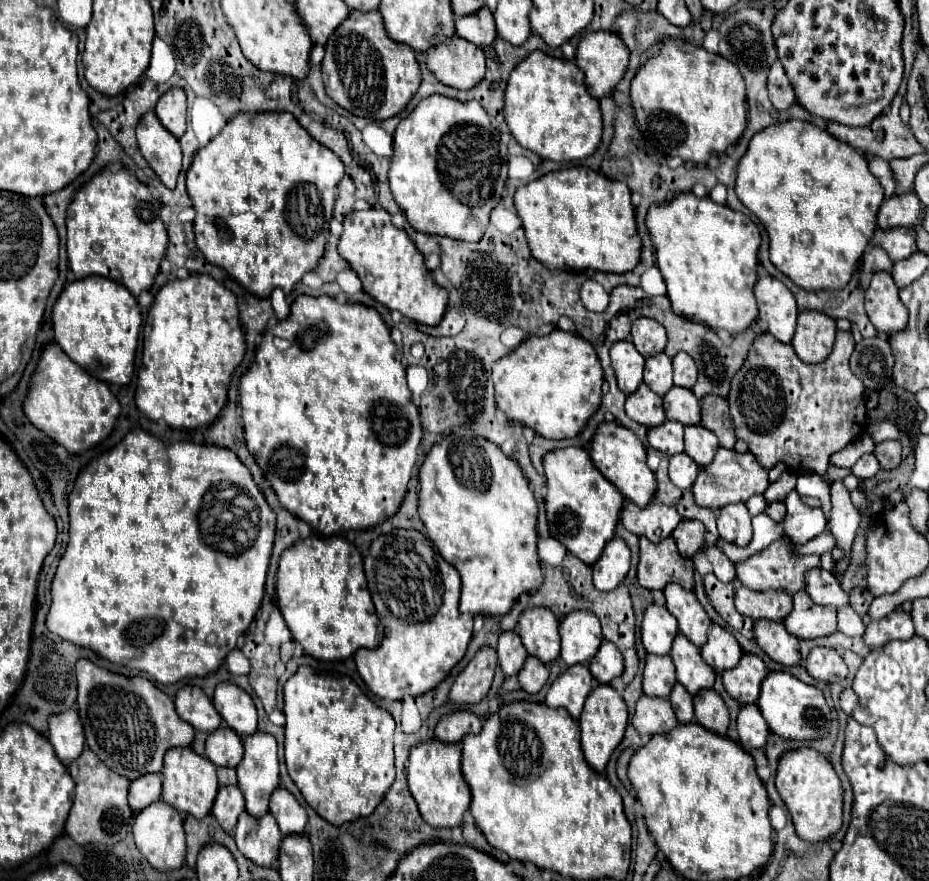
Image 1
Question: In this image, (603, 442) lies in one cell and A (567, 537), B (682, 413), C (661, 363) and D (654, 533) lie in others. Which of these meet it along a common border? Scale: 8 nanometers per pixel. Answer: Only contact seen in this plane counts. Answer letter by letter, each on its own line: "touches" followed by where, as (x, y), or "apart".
A: touches (604, 475)
B: apart
C: apart
D: touches (637, 504)

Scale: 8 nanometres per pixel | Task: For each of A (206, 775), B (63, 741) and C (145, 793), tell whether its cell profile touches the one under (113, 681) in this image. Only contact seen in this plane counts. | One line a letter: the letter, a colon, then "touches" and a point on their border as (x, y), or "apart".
A: touches (167, 750)
B: touches (82, 725)
C: touches (145, 774)

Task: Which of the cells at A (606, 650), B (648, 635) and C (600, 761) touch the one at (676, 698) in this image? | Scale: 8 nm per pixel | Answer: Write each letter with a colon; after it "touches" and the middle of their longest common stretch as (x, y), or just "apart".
A: apart
B: apart
C: apart

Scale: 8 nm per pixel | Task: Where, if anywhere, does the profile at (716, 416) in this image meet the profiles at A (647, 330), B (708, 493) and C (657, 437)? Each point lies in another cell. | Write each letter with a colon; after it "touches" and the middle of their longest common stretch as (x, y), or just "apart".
A: apart
B: touches (726, 448)
C: apart

